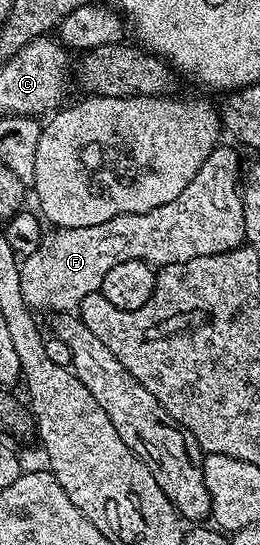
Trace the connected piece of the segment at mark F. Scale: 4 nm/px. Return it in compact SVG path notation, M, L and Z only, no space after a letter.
M217 145L213 147L210 157L206 157L202 169L194 173L194 181L190 181L190 185L186 185L186 189L182 189L174 201L166 201L166 205L158 205L158 209L150 209L146 213L119 215L110 221L102 221L102 225L61 227L45 234L40 248L23 256L20 264L22 297L26 297L32 309L41 307L47 313L72 313L79 308L82 297L100 290L102 277L121 261L137 259L159 269L171 263L190 261L194 257L210 257L223 251L233 251L244 243L241 184L238 182L241 171L239 157L230 148Z

